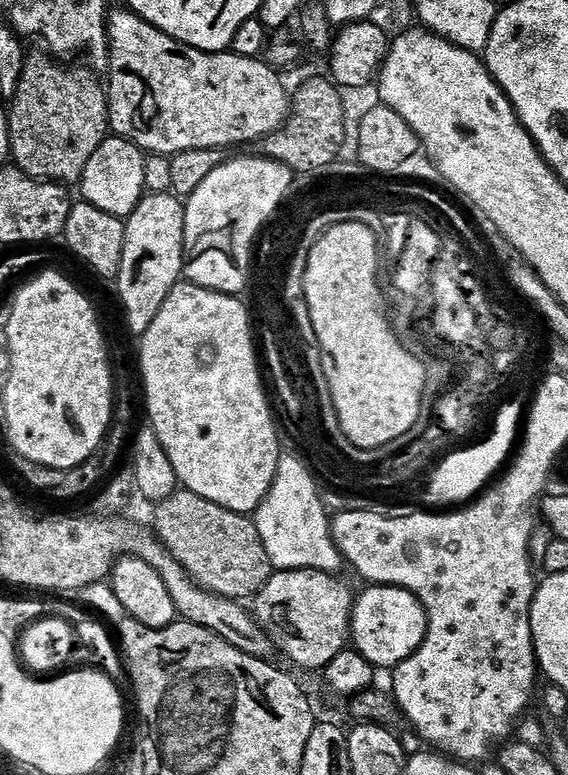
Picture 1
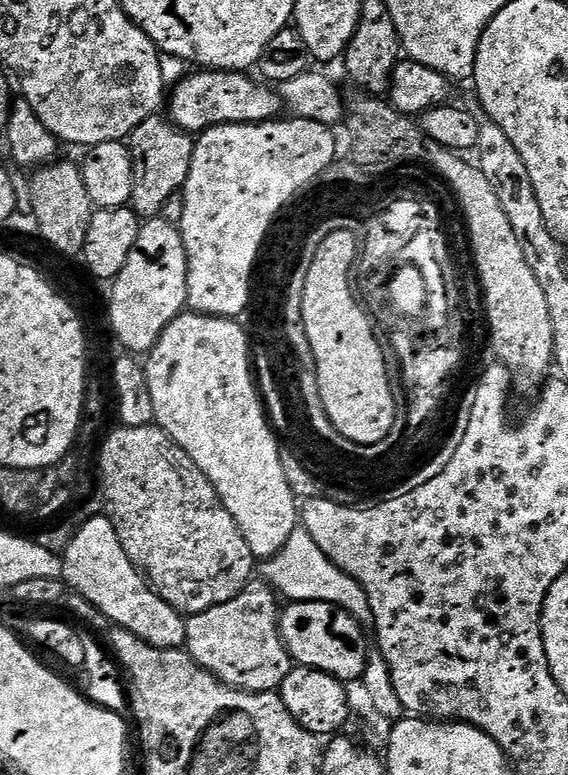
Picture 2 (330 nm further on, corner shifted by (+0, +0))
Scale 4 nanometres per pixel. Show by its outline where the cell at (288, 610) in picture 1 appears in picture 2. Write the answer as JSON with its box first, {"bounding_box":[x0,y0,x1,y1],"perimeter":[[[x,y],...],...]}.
{"bounding_box":[186,586,294,692],"perimeter":[[[249,586],[230,602],[189,615],[186,620],[188,653],[207,672],[243,692],[275,692],[294,667],[280,636],[281,601],[271,587],[263,587]]]}

